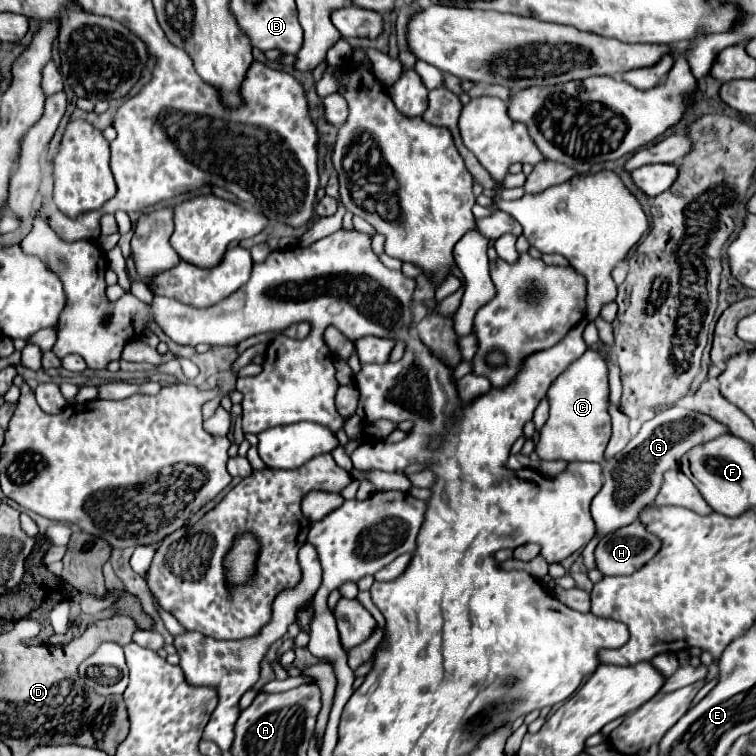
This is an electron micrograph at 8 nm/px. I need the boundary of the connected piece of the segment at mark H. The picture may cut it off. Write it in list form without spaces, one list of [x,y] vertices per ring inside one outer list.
[[[633,522],[601,538],[595,548],[597,568],[605,576],[633,574],[643,568],[661,548],[661,540],[647,532],[641,522]]]

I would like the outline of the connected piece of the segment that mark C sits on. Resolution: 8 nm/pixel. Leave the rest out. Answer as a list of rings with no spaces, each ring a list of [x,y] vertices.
[[[587,349],[579,360],[575,360],[565,372],[561,372],[561,376],[557,376],[547,396],[551,400],[551,412],[535,448],[539,458],[563,458],[569,462],[603,462],[603,452],[611,436],[611,416],[607,412],[607,368],[601,356]]]

